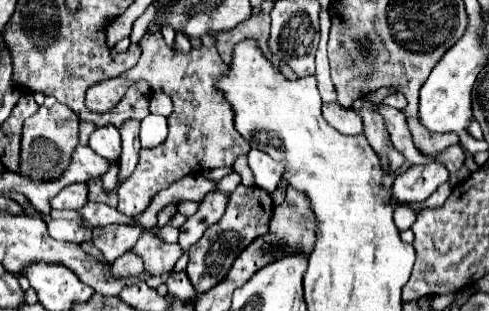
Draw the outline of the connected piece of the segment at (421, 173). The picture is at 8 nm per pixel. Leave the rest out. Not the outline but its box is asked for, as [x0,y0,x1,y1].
[392,162,448,202]

